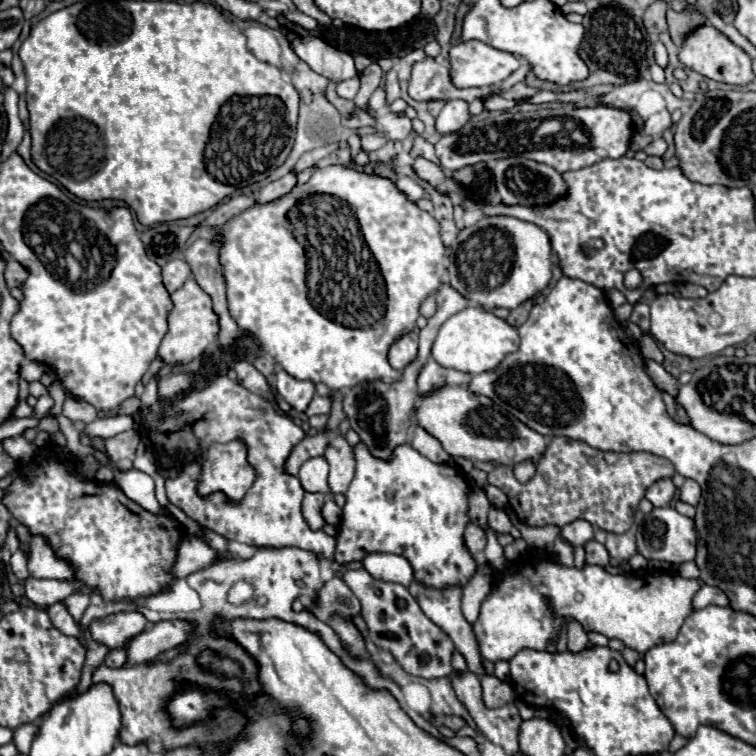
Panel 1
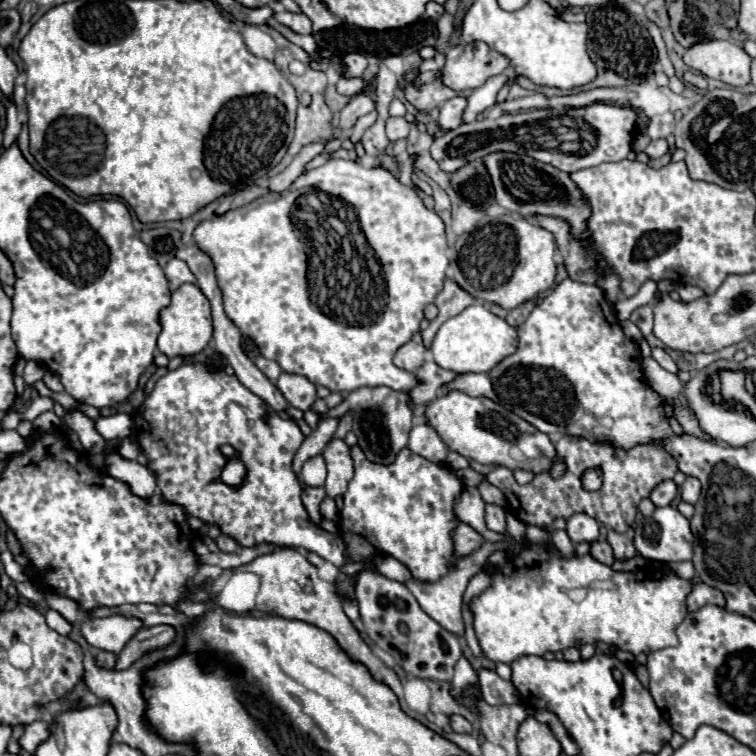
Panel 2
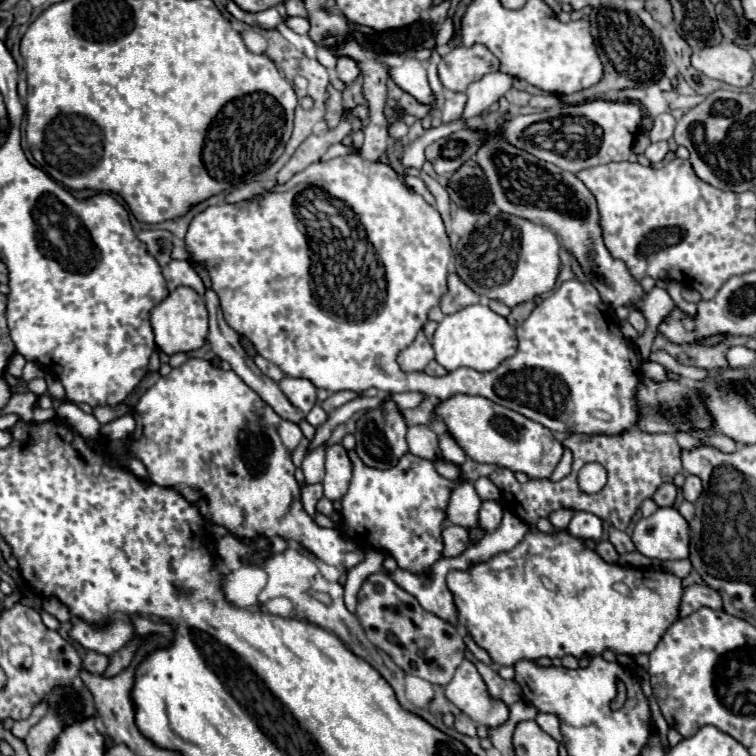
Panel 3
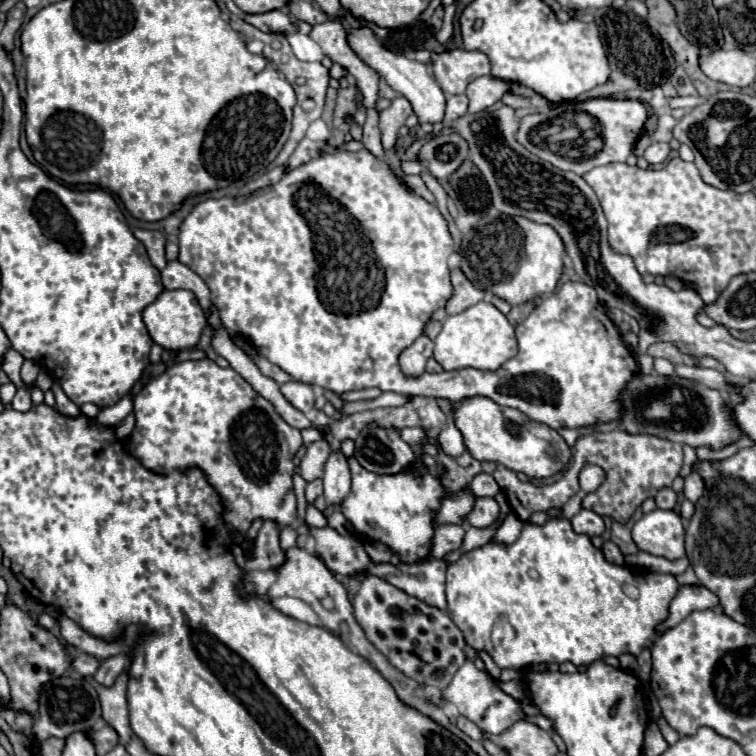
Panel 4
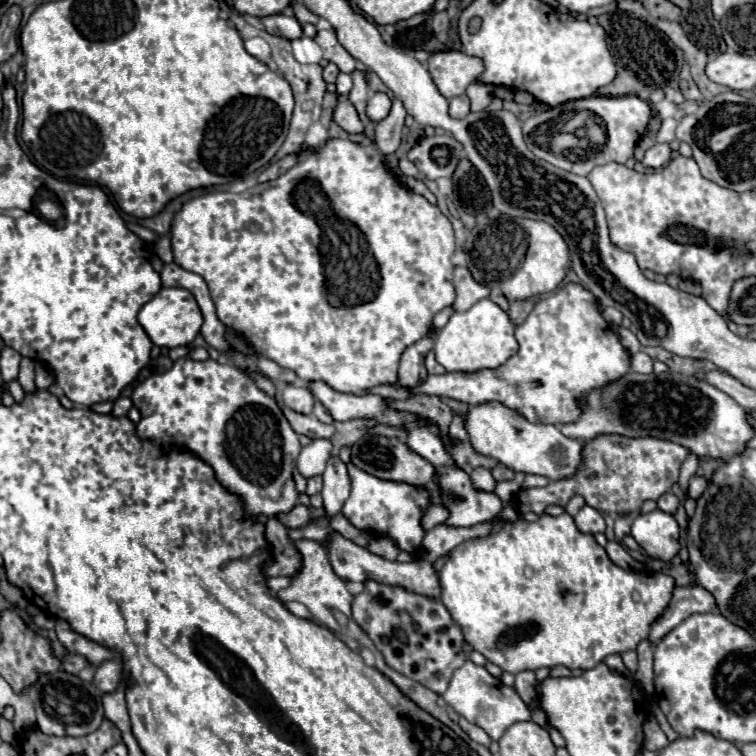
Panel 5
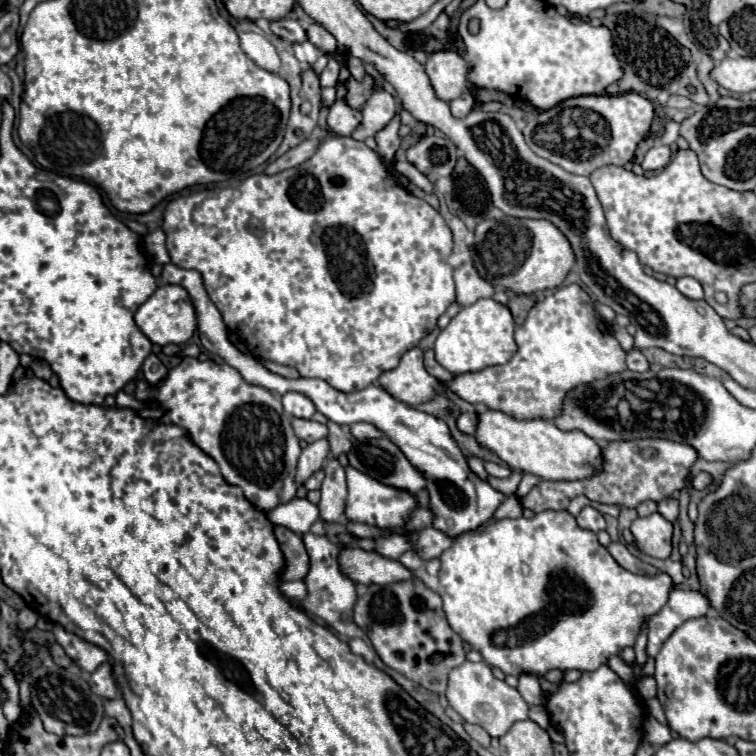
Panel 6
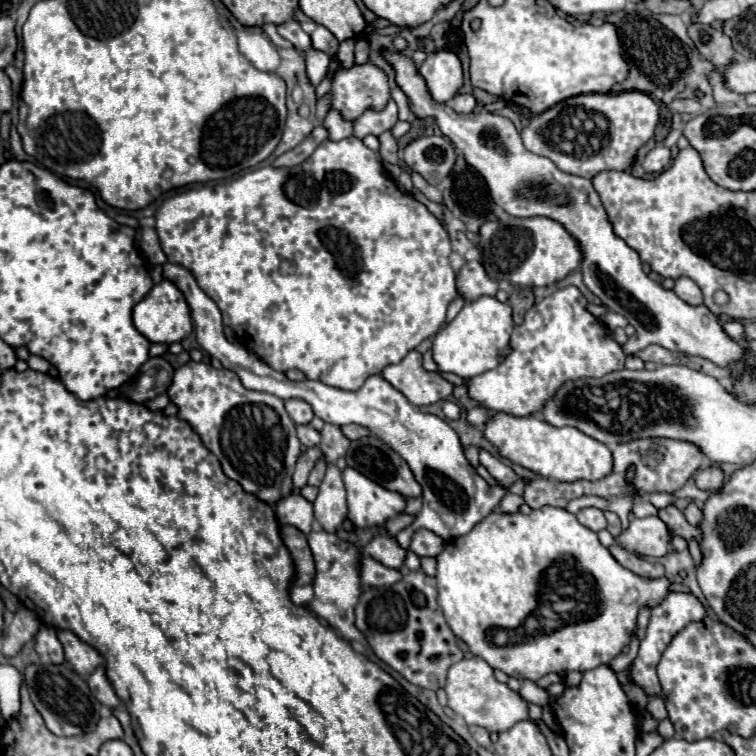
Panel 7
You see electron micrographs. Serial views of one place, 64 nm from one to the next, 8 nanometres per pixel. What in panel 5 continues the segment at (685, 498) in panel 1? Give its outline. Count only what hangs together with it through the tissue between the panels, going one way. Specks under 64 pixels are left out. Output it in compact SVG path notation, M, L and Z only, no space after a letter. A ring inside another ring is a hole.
M692 476L690 478L690 498L698 498L704 490L706 490L706 486L708 486L708 480L706 478L702 478L702 476Z

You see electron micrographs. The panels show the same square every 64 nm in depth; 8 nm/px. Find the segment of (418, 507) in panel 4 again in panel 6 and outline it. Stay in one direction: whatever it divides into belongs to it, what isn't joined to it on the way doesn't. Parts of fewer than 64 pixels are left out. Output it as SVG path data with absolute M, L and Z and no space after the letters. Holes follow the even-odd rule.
M346 466L346 484L348 484L348 502L346 502L346 518L368 524L368 526L378 526L378 528L396 528L396 532L406 534L404 522L408 520L410 512L416 508L416 498L410 492L400 492L398 488L388 488L380 484L378 480L364 476L352 466Z

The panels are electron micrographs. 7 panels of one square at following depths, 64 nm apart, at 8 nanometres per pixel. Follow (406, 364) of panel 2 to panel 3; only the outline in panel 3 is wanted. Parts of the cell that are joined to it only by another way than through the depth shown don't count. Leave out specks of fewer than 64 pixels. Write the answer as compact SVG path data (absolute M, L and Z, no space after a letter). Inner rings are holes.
M420 332L416 340L398 354L398 364L404 372L422 372L432 358L434 358L432 344L424 336L424 332Z

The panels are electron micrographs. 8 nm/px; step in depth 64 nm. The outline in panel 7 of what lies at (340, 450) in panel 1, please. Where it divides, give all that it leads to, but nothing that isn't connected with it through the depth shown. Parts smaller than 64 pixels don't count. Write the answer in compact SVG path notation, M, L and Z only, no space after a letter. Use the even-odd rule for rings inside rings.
M330 464L320 484L320 492L314 500L314 518L320 522L324 532L336 532L346 520L346 490L342 472Z

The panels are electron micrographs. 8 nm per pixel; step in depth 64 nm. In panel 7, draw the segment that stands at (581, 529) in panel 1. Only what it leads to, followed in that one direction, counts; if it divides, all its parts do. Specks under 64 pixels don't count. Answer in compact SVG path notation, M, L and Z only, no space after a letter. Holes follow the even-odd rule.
M594 506L582 508L582 510L576 514L576 518L578 518L578 522L580 522L582 526L586 526L586 528L590 528L590 530L594 530L594 532L606 528L604 512L598 510L598 508L594 508Z

